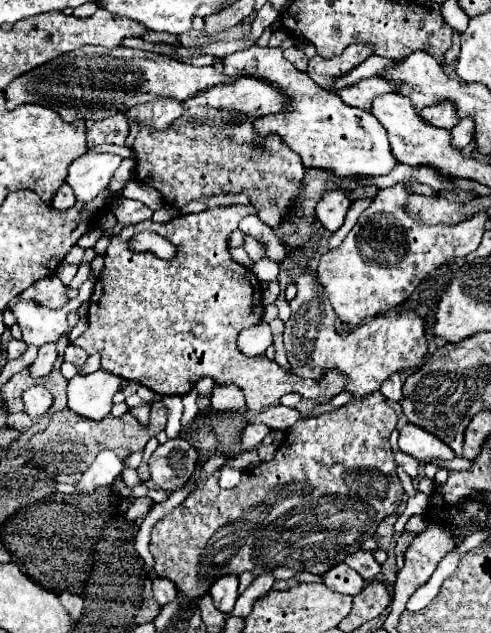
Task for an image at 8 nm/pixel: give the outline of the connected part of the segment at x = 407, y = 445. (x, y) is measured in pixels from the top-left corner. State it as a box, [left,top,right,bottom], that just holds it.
[399,424,455,464]

